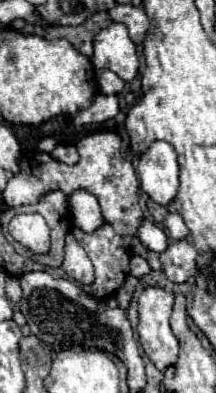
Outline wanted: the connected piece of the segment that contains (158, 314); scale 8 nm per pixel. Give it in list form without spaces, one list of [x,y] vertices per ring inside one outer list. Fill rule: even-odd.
[[[146,287],[138,299],[138,335],[150,361],[166,371],[178,359],[178,339],[170,329],[174,295],[160,287]]]

